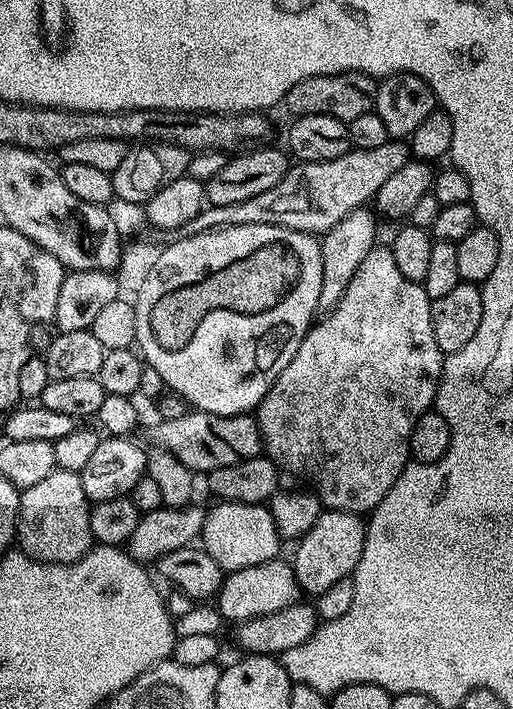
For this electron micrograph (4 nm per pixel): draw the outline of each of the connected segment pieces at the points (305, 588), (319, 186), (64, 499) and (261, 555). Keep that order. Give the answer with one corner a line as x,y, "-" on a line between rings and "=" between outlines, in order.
324,510
308,533
299,537
296,557
291,557
290,563
300,583
301,593
308,595
309,592
309,597
315,598
330,590
334,582
356,571
358,558
362,558
366,531
365,521
363,524
360,520
363,519
355,512
=
390,138
386,146
378,146
374,150
353,148
351,152
333,160
319,160
313,164
297,163
289,167
278,186
265,190
263,194
246,198
246,202
230,202
230,206
214,204
205,207
198,218
188,224
187,235
196,236
200,232
211,232
213,228
223,228
229,224
283,224
285,228
292,228
296,232
326,233
330,226
338,226
338,222
342,222
342,218
346,218
346,214
355,208
363,208
375,201
382,185
397,170
402,170
409,159
409,145
=
57,470
42,482
21,491
18,544
27,556
41,560
43,564
72,564
92,551
94,541
90,530
90,501
86,498
86,490
82,490
79,472
=
223,502
213,503
213,508
207,509
204,517
204,531
202,533
202,547
205,552
218,562
218,566
224,569
225,573
246,570
246,566
258,566
262,562
270,562
281,555
280,543
282,537
278,526
272,517
271,507
263,504
243,504
242,502

